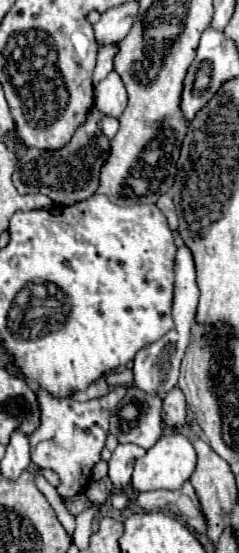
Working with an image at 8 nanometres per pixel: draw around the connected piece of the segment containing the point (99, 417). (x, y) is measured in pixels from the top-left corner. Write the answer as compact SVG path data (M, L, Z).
M114 387L108 395L78 403L72 397L54 399L44 389L38 389L40 403L40 429L30 435L30 459L42 469L52 469L60 485L56 487L64 501L70 501L74 495L82 493L88 485L90 471L94 463L100 461L104 441L108 437L108 419L110 409L126 395L126 387Z

